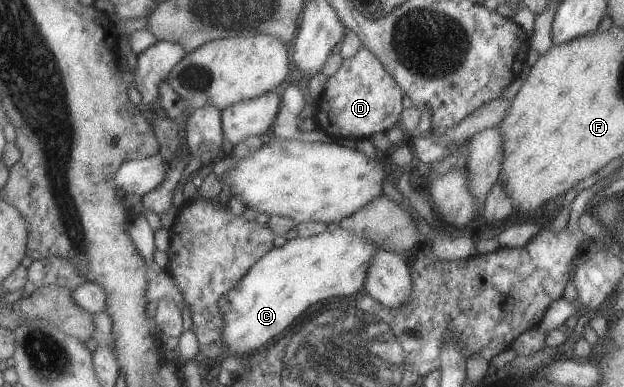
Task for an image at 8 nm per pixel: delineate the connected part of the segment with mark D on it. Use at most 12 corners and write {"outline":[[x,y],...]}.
{"outline":[[366,46],[317,98],[324,138],[366,140],[398,125],[402,88]]}

